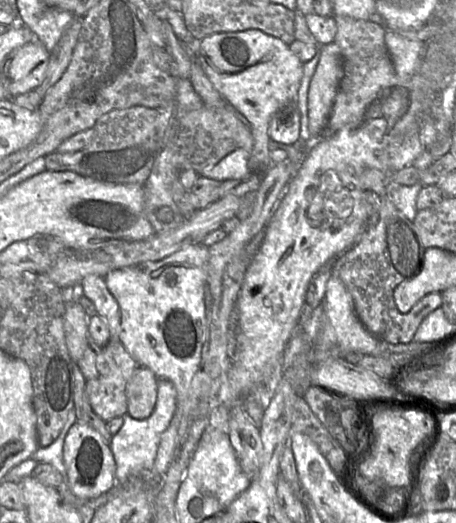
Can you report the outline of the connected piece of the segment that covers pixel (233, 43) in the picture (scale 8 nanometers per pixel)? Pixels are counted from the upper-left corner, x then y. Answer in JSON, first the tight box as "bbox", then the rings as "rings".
{"bbox":[199,29,304,174],"rings":[[[256,29],[205,37],[199,42],[199,61],[213,87],[248,120],[254,139],[249,171],[264,174],[273,165],[269,156],[272,117],[281,107],[297,99],[304,63],[280,39]]]}

